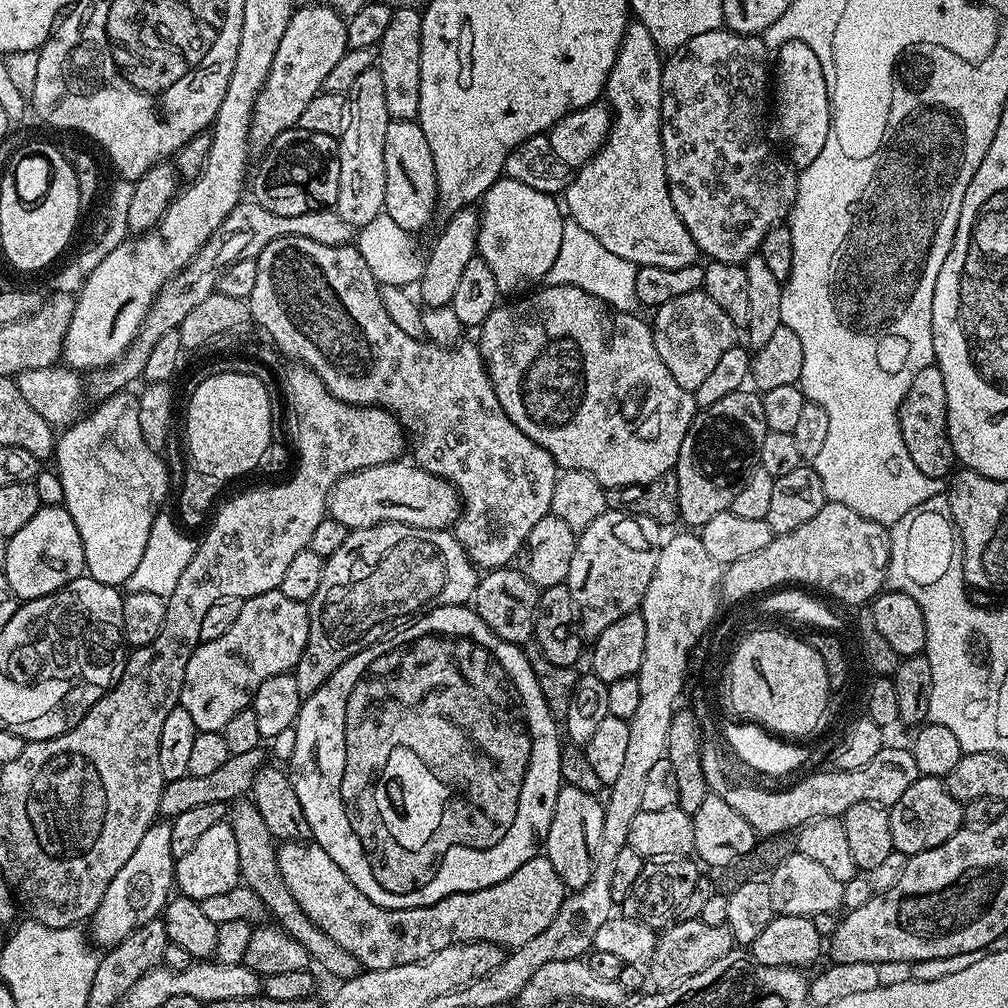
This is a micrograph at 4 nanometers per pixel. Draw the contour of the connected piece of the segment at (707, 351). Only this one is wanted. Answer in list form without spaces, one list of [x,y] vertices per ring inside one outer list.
[[[704,291],[678,294],[678,298],[670,298],[651,317],[650,327],[654,346],[658,350],[658,358],[666,362],[666,370],[674,374],[674,382],[682,386],[682,390],[695,394],[698,386],[708,377],[722,354],[730,350],[736,343],[738,325],[725,314],[718,302],[710,298]]]

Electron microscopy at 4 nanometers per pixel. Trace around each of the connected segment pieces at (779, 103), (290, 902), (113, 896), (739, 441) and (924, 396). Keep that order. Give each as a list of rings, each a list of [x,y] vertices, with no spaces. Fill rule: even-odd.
[[[790,41],[777,47],[778,60],[774,62],[774,103],[770,130],[773,137],[783,142],[788,148],[789,161],[800,170],[803,170],[821,154],[826,142],[831,137],[831,100],[826,86],[822,64],[816,53],[805,42]]]
[[[248,798],[235,801],[230,812],[230,823],[234,830],[234,838],[238,842],[238,866],[242,884],[252,890],[254,894],[258,894],[258,898],[265,904],[267,915],[271,919],[276,919],[273,921],[287,936],[294,938],[294,942],[302,942],[309,957],[315,963],[317,960],[330,975],[340,976],[339,978],[353,975],[354,961],[350,952],[338,946],[338,942],[334,942],[334,938],[327,936],[318,926],[314,926],[314,922],[306,918],[306,912],[302,910],[302,906],[294,902],[294,896],[290,894],[278,870],[277,845],[273,841],[270,830],[266,830],[266,822],[262,822],[262,814],[258,814],[258,806],[254,806],[251,799]]]
[[[157,822],[146,832],[145,837],[138,842],[134,855],[118,870],[106,893],[98,904],[95,914],[91,916],[91,941],[100,948],[109,949],[123,938],[128,937],[139,926],[157,919],[168,903],[175,881],[175,856],[171,853],[169,823]]]
[[[756,390],[748,391],[726,394],[726,398],[714,402],[714,406],[699,409],[690,422],[690,430],[686,430],[686,438],[682,438],[682,450],[678,450],[674,471],[678,478],[678,506],[683,523],[699,526],[710,522],[714,514],[729,511],[738,490],[742,490],[746,478],[760,463],[762,441],[769,432],[766,426],[766,410],[762,410],[761,393]]]
[[[933,366],[921,370],[918,378],[914,378],[910,390],[906,390],[906,398],[902,398],[900,429],[902,438],[906,442],[906,450],[910,450],[910,458],[914,458],[914,466],[922,470],[926,478],[934,478],[940,482],[953,471],[957,458],[948,437],[946,386],[942,378],[942,370]]]

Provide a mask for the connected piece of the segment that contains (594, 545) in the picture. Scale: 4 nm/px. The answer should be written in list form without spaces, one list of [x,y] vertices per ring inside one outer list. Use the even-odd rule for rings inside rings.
[[[631,512],[602,513],[586,530],[579,533],[574,546],[574,558],[570,558],[570,574],[566,581],[572,601],[578,613],[578,628],[585,641],[591,642],[606,630],[606,626],[618,622],[626,614],[637,611],[644,600],[646,590],[650,586],[650,578],[654,578],[654,566],[658,562],[662,543],[661,525],[655,524],[645,516],[634,516]]]

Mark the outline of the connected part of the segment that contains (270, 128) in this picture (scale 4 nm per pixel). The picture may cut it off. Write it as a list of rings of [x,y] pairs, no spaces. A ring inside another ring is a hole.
[[[312,2],[305,8],[300,6],[293,11],[290,22],[286,26],[286,34],[282,34],[282,42],[278,42],[278,50],[274,53],[274,62],[270,62],[270,74],[266,74],[266,82],[254,102],[252,125],[248,135],[248,143],[253,149],[268,148],[270,142],[274,142],[274,138],[278,138],[278,134],[299,125],[306,106],[310,106],[312,99],[323,89],[326,74],[330,74],[330,70],[338,62],[338,58],[342,58],[342,54],[348,49],[345,17],[339,16],[334,9],[322,6],[319,2]]]

